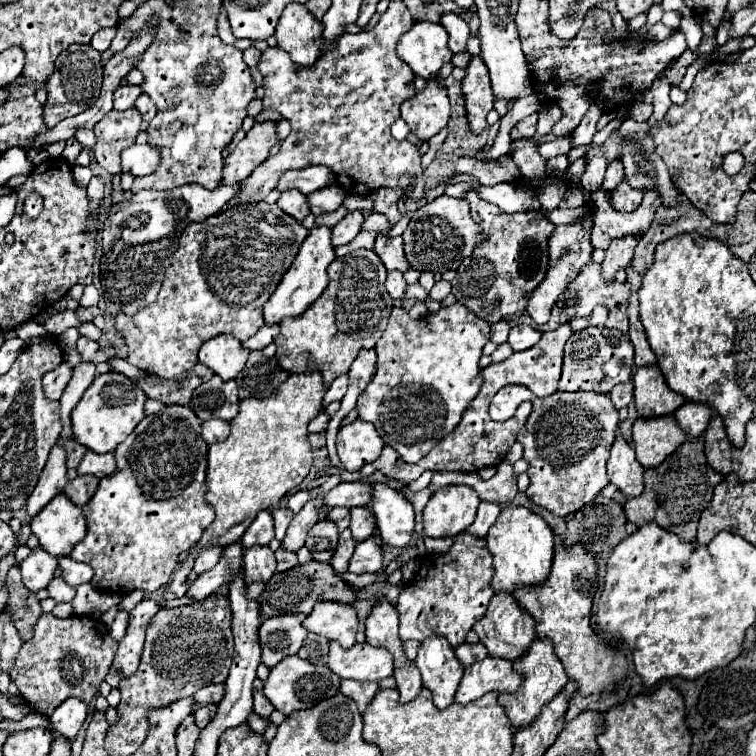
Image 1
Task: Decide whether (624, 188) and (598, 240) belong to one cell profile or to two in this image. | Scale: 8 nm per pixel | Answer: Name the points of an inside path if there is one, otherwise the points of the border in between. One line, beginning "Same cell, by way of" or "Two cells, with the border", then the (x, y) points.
Two cells, with the border (608, 193), (613, 209), (616, 209), (618, 212), (632, 213), (641, 205), (645, 190)

